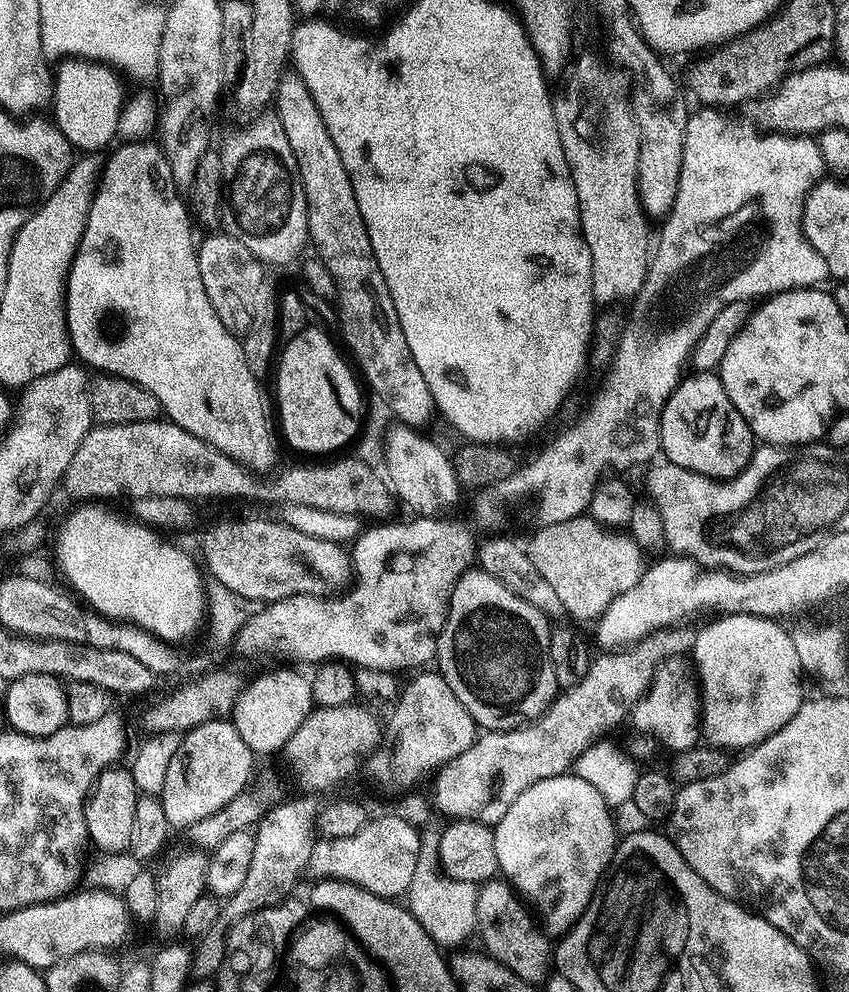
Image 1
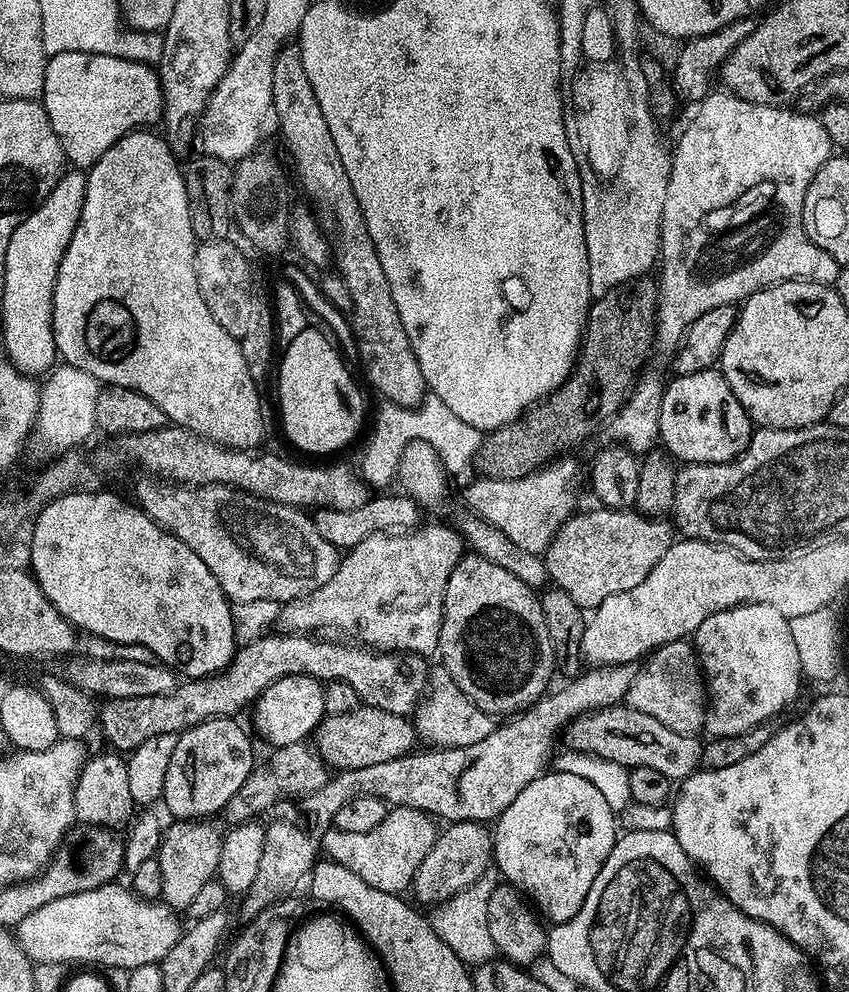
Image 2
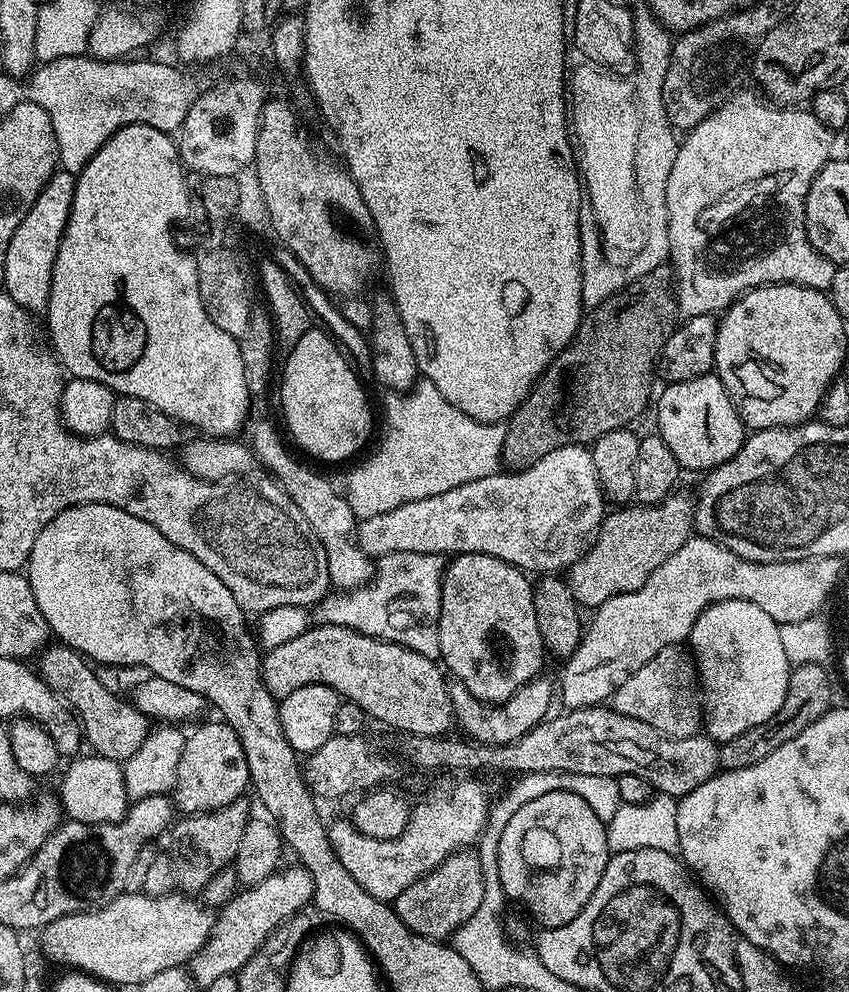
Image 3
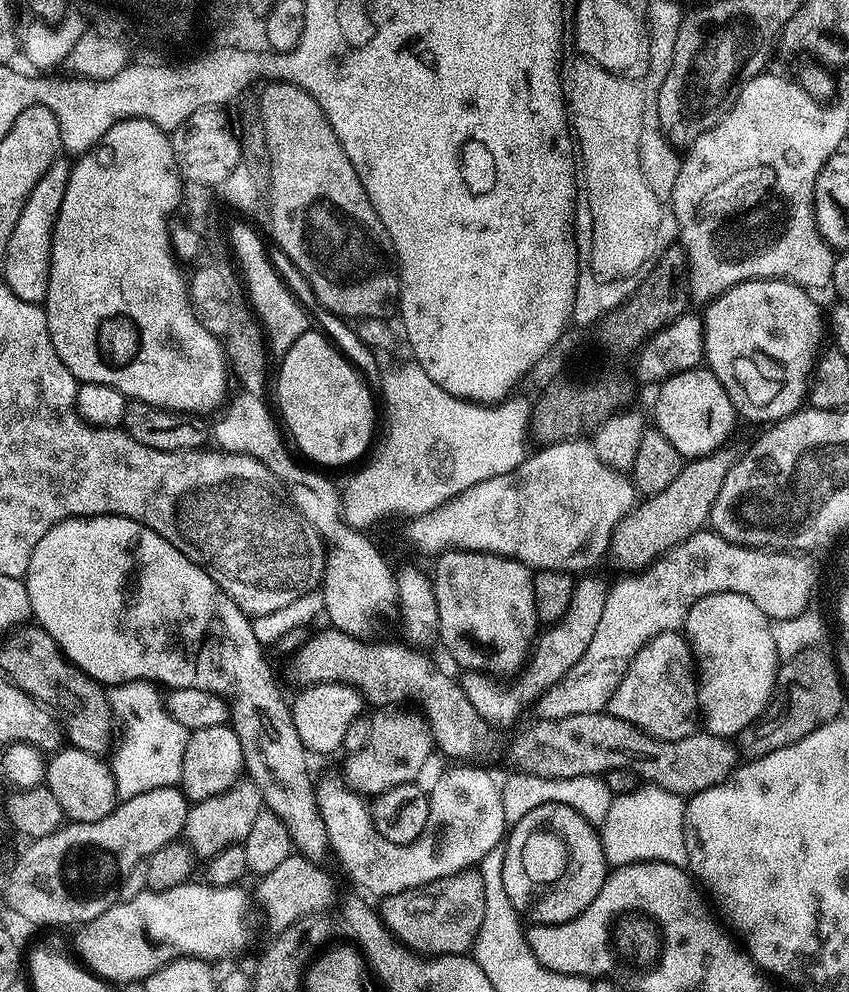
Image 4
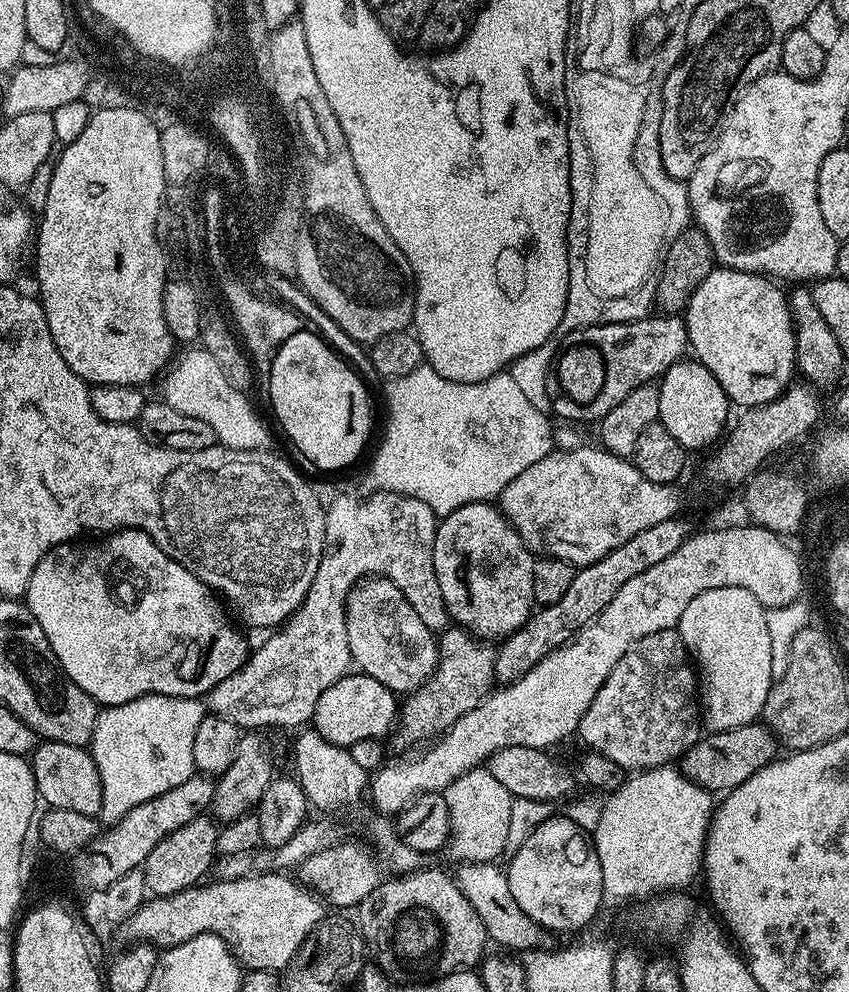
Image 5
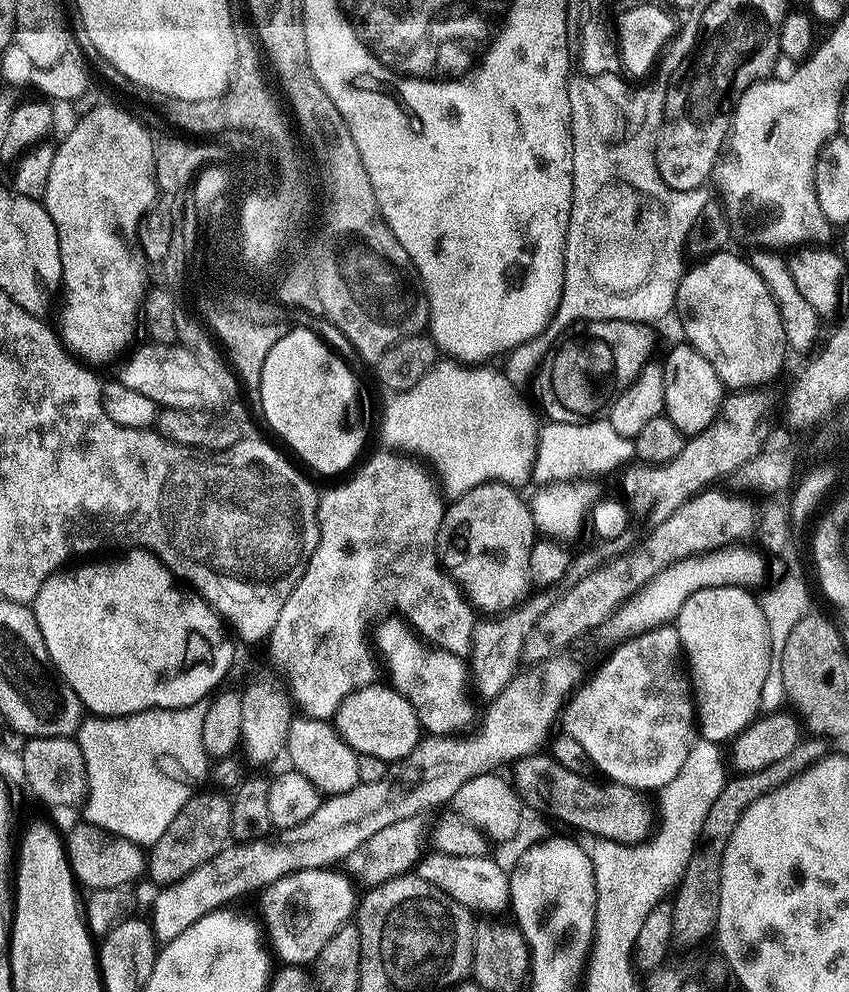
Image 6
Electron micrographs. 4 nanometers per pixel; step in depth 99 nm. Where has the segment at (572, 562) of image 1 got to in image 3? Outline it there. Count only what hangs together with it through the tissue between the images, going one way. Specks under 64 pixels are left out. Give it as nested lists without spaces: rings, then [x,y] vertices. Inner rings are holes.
[[[671,494],[655,506],[624,506],[613,516],[612,513],[605,515],[588,553],[566,572],[577,605],[584,610],[595,610],[618,594],[637,592],[646,578],[650,578],[650,574],[693,535],[693,507],[691,495]]]

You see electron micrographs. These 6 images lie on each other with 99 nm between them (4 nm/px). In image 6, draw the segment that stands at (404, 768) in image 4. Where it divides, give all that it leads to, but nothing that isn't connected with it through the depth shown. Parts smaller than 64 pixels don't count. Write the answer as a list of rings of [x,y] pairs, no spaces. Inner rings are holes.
[[[556,588],[533,591],[528,599],[509,612],[476,623],[470,647],[471,687],[476,687],[487,698],[494,698],[518,675],[522,668],[522,646],[526,642],[526,634],[530,634],[530,630],[534,630],[534,622],[538,622],[538,618],[542,618],[542,614],[546,614],[546,610],[554,606],[557,595]]]

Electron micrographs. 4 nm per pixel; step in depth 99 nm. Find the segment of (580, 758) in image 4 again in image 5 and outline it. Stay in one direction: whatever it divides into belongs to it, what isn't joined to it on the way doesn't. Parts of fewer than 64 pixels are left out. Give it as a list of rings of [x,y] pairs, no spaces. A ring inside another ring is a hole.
[[[753,722],[738,726],[729,732],[713,732],[705,735],[689,752],[678,761],[678,767],[695,784],[713,794],[727,794],[733,788],[742,786],[750,774],[762,770],[777,759],[778,741],[763,723]]]

